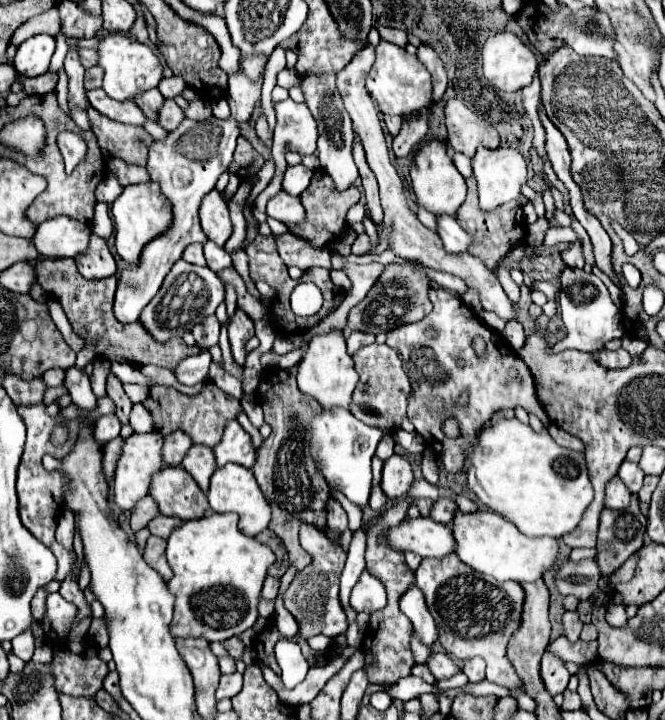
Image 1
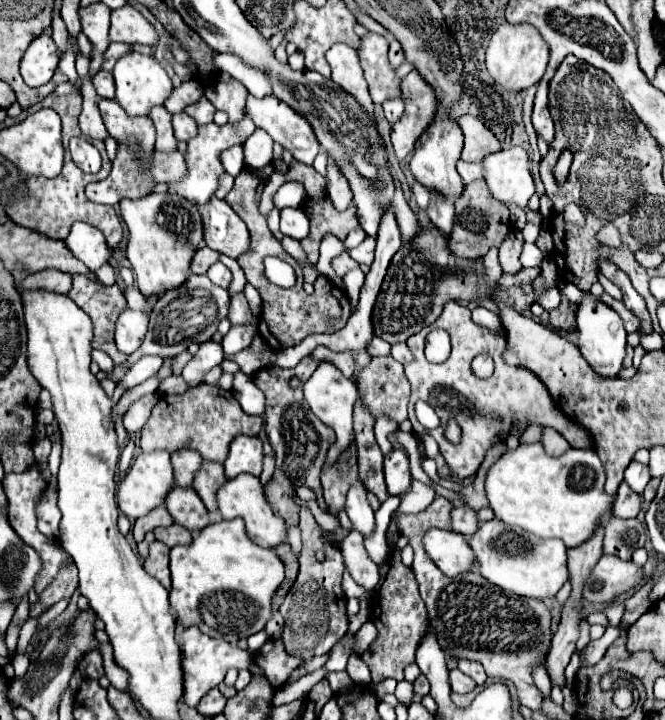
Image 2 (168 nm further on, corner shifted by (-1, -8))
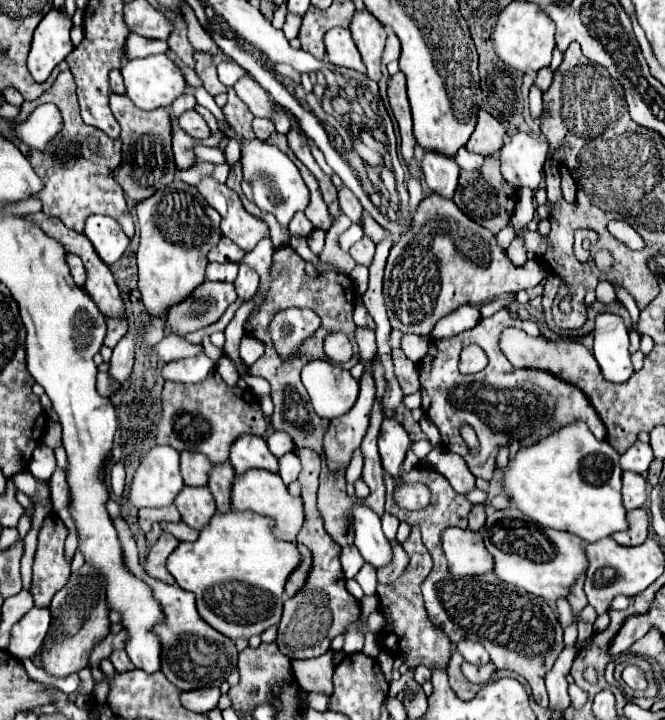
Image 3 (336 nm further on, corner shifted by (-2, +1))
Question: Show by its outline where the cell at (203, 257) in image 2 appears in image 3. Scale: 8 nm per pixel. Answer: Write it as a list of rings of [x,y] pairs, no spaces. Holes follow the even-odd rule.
[[[222,237],[220,243],[218,243],[218,247],[208,253],[208,261],[218,261],[218,263],[232,261],[232,263],[240,263],[244,255],[246,253],[234,241],[230,241],[228,237]]]

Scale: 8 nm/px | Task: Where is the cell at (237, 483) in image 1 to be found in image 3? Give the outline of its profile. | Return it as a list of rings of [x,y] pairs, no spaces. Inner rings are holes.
[[[250,469],[244,475],[236,475],[234,487],[232,487],[232,507],[238,511],[252,511],[264,517],[272,517],[276,521],[274,533],[276,537],[284,541],[296,541],[298,531],[304,527],[304,503],[302,497],[292,497],[282,481],[280,475],[260,471],[260,469]]]

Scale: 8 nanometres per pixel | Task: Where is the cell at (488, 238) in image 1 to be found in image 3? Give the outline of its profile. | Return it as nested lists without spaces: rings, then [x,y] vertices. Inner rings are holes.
[[[498,155],[486,157],[484,165],[474,171],[460,171],[458,187],[454,193],[454,203],[478,225],[490,229],[494,235],[510,223],[510,217],[516,207],[516,189],[502,177]]]

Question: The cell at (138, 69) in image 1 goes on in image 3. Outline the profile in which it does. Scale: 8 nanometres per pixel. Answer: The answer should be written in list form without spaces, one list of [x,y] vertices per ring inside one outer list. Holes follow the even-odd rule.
[[[150,55],[144,59],[126,59],[122,65],[122,75],[126,83],[126,95],[136,107],[144,111],[154,111],[158,107],[170,107],[176,97],[186,91],[186,79],[182,71],[166,55]]]

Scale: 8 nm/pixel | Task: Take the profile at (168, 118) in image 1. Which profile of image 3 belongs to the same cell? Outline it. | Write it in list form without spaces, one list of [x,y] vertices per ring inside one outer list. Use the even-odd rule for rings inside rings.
[[[188,111],[188,113],[180,115],[178,121],[180,121],[180,127],[182,127],[190,137],[194,137],[194,139],[198,139],[198,141],[210,137],[210,127],[208,127],[208,123],[206,123],[206,121],[202,119],[202,115],[198,115],[196,111]]]

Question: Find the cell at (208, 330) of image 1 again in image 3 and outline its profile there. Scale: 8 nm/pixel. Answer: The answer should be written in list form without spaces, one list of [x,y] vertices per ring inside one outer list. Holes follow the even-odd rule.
[[[202,353],[192,359],[180,359],[180,361],[168,361],[162,367],[162,377],[164,381],[174,381],[174,383],[198,383],[202,381],[210,371],[214,369],[214,363]]]

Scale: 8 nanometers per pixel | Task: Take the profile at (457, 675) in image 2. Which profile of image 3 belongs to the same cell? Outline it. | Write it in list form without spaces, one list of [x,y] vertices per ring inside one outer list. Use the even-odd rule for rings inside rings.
[[[464,663],[464,665],[462,665],[462,671],[464,671],[464,675],[468,677],[468,681],[478,683],[478,685],[484,685],[484,683],[488,683],[488,681],[496,675],[498,669],[496,669],[494,663],[486,663],[486,665]]]

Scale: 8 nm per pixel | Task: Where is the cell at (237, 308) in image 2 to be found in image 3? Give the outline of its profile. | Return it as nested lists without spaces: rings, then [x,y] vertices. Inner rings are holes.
[[[240,263],[234,287],[236,287],[238,297],[244,299],[244,301],[248,301],[256,293],[256,289],[258,289],[258,273],[254,269],[250,269],[248,265]]]

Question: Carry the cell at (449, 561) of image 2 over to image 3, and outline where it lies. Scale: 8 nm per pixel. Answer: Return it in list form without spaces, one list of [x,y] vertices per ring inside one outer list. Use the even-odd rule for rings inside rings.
[[[448,527],[442,533],[442,543],[448,559],[448,569],[454,577],[484,575],[494,569],[494,559],[488,553],[480,533]]]

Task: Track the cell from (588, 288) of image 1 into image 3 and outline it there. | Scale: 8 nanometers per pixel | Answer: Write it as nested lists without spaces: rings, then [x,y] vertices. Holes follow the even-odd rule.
[[[612,313],[596,317],[594,357],[602,369],[602,375],[610,383],[624,383],[634,373],[628,353],[628,329],[622,319]]]

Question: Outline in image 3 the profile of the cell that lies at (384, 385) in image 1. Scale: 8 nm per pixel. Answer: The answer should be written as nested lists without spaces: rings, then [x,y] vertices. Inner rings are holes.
[[[394,349],[392,351],[392,361],[394,361],[394,369],[396,369],[396,377],[400,381],[402,393],[414,393],[420,389],[420,381],[418,381],[418,365],[414,361],[410,361],[402,349]]]

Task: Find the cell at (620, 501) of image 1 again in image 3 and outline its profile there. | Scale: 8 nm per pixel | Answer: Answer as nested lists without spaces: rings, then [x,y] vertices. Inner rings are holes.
[[[624,471],[622,475],[622,501],[628,511],[642,507],[646,501],[646,481],[640,473]]]

